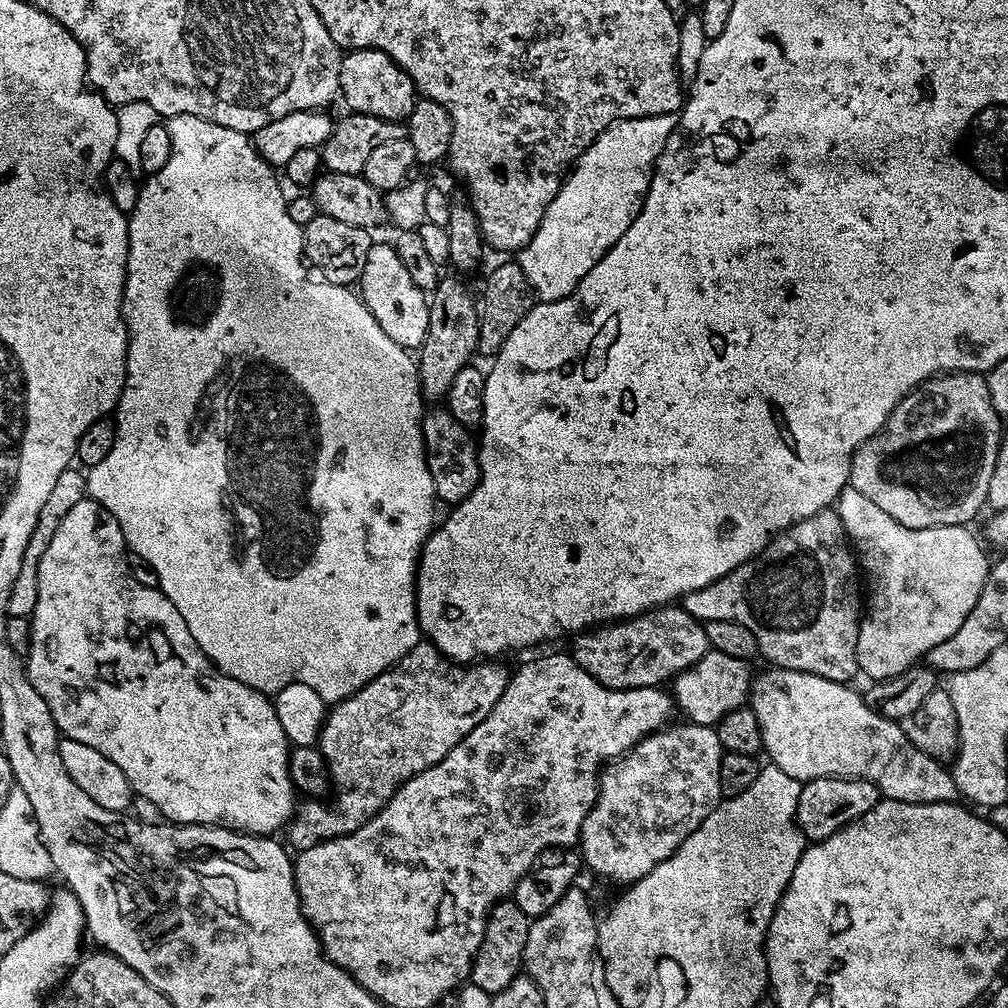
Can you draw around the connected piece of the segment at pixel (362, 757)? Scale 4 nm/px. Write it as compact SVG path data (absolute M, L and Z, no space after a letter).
M421 642L415 644L397 664L362 686L362 690L331 705L320 728L318 749L327 765L331 791L334 794L336 791L336 808L327 808L316 798L297 803L286 825L287 847L299 853L310 850L310 846L318 846L320 840L333 840L357 832L374 818L378 810L382 810L382 806L406 781L442 762L442 758L446 758L446 754L450 754L450 750L454 750L454 746L458 746L458 742L462 742L462 738L466 738L466 734L470 734L470 730L474 730L474 726L494 710L494 702L502 698L510 672L500 664L503 663L450 662L434 645Z

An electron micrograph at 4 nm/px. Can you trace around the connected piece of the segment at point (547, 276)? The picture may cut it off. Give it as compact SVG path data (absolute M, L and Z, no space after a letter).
M673 114L661 116L639 116L629 120L616 120L572 165L564 185L558 190L554 202L546 210L534 238L530 238L527 246L520 249L518 263L522 274L530 282L537 301L561 300L571 294L574 289L594 270L594 266L606 253L630 230L630 222L638 218L656 170L656 160L662 154L670 134L676 129L677 117Z

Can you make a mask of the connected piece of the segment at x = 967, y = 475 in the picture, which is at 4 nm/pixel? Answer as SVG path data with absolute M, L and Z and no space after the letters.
M946 372L918 385L898 402L888 421L852 456L850 487L860 491L894 522L911 528L967 525L988 502L990 474L998 458L1002 418L990 402L988 381L979 372Z

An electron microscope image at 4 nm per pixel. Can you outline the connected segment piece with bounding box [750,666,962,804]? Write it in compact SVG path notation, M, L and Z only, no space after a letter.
M775 666L765 667L765 672L755 677L752 681L752 690L750 693L750 707L754 718L758 718L758 726L760 727L760 743L763 751L768 751L767 759L774 765L778 766L778 770L783 770L785 774L790 774L790 778L807 782L809 780L817 780L818 778L830 778L831 776L850 776L853 780L865 780L874 786L878 786L881 797L885 800L897 800L898 802L914 802L915 804L950 804L957 803L961 799L961 792L956 786L952 778L951 771L941 762L934 758L930 758L930 754L922 754L922 750L918 750L918 746L914 746L914 742L910 742L910 738L906 738L903 727L897 721L886 718L882 713L870 707L865 702L863 695L858 691L855 692L852 686L848 684L839 684L830 678L818 678L818 674L806 674L798 670L786 670Z

